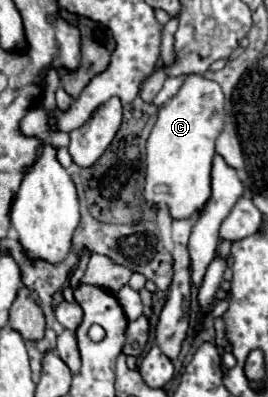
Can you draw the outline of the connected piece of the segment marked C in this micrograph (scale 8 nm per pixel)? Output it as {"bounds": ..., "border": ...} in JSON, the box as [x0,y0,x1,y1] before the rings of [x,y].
{"bounds":[143,76,223,218],"border":[[[187,76],[181,90],[159,110],[159,118],[147,140],[147,176],[143,198],[151,206],[167,204],[173,218],[195,216],[211,196],[211,162],[215,156],[215,140],[223,130],[223,92],[221,86],[203,76]]]}

